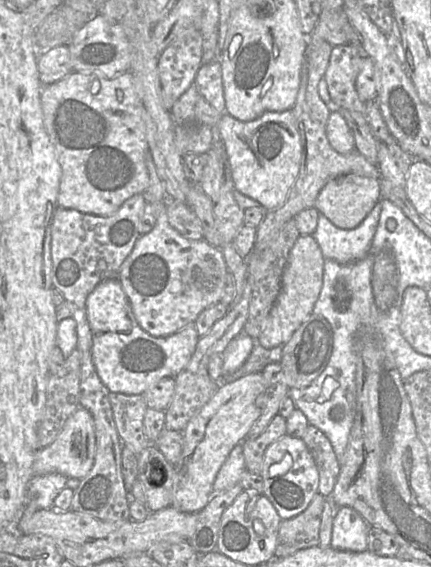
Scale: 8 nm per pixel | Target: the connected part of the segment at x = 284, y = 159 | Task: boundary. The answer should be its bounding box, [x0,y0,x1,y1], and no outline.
[195,96,303,211]

